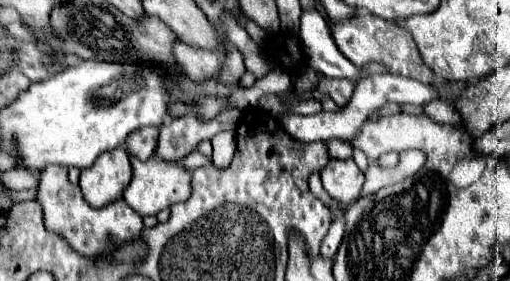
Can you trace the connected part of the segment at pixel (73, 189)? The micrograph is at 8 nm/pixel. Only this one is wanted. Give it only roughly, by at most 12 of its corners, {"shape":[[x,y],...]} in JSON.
{"shape":[[67,169],[41,173],[47,229],[81,255],[135,239],[143,219],[123,199],[87,205]]}

